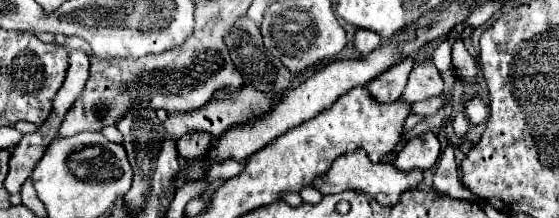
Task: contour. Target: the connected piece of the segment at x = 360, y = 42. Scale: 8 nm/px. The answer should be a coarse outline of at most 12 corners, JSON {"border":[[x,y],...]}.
{"border":[[369,30],[355,32],[353,46],[361,54],[373,52],[381,36]]}

